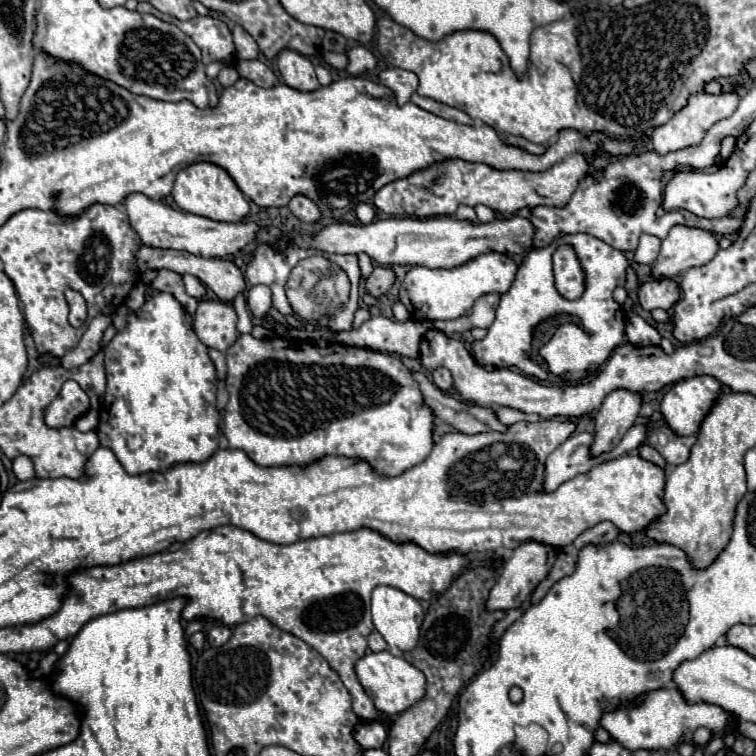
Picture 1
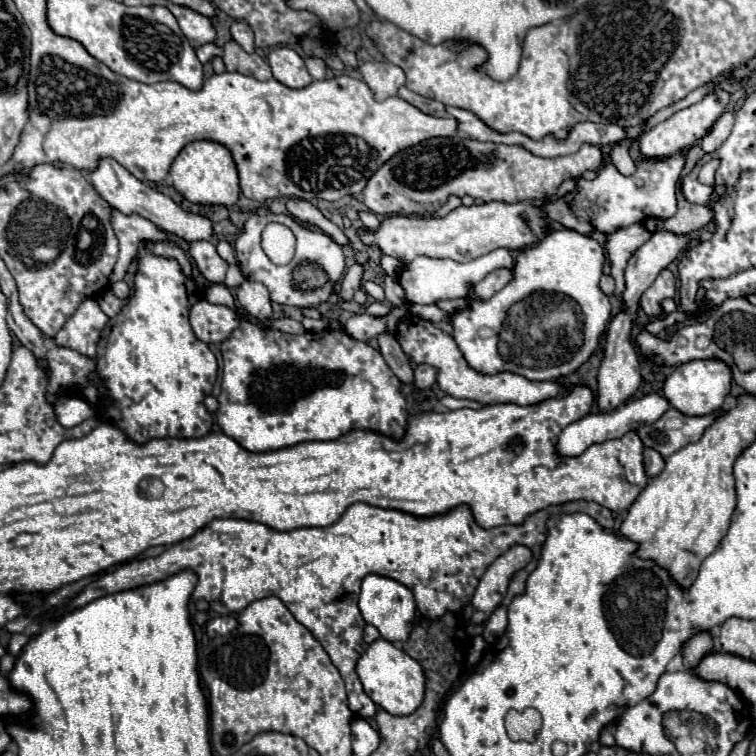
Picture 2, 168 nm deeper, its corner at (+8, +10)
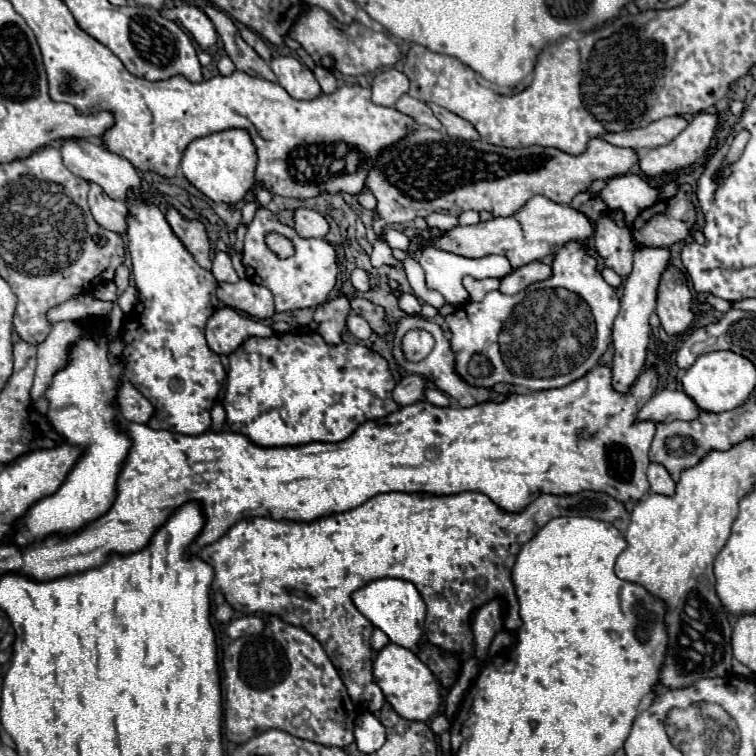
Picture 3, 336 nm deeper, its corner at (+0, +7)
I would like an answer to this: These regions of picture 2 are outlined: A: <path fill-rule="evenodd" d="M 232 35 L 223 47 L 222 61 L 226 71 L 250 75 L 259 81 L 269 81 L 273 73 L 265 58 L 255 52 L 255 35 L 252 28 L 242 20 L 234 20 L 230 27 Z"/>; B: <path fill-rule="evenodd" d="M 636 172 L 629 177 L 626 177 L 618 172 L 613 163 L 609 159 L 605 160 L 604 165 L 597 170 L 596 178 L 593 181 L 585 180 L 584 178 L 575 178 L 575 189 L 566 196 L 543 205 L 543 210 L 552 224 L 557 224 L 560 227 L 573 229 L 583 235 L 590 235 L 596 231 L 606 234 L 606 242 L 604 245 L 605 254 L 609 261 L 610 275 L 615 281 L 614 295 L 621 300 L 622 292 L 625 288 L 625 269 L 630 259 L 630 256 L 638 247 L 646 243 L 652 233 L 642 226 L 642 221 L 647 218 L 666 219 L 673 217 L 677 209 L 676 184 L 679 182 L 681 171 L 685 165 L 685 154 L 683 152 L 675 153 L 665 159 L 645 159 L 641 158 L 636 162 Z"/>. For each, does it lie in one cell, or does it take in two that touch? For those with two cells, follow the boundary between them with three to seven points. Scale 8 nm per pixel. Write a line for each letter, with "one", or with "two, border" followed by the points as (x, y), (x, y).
A: two, border (232, 40), (235, 40), (247, 52), (255, 52)
B: two, border (640, 224), (636, 222), (623, 228), (616, 228), (606, 234)

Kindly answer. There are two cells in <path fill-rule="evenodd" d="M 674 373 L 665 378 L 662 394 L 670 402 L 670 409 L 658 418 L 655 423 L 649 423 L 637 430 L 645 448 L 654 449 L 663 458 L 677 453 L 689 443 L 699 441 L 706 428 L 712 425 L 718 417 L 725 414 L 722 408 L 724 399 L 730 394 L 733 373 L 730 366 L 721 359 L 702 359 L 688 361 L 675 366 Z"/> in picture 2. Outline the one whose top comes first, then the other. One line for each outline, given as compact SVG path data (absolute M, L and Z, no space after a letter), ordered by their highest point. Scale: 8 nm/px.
M715 358L702 359L688 361L675 368L674 373L665 378L662 392L671 407L688 416L708 415L722 408L733 383L733 373L727 363Z
M670 406L658 421L638 429L637 435L645 448L654 449L661 453L663 458L668 458L689 443L699 441L706 428L722 414L725 414L725 411L720 408L708 415L688 416Z

